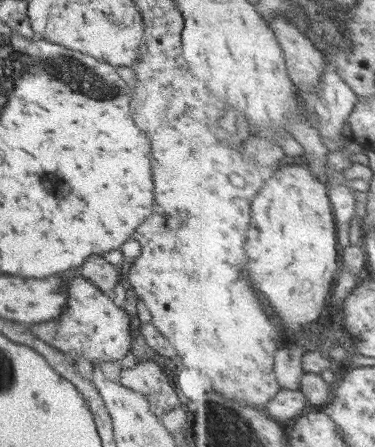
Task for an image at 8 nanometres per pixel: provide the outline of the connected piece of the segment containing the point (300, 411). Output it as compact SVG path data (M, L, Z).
M280 388L277 395L269 401L266 411L279 420L300 418L313 406L308 402L302 391Z

